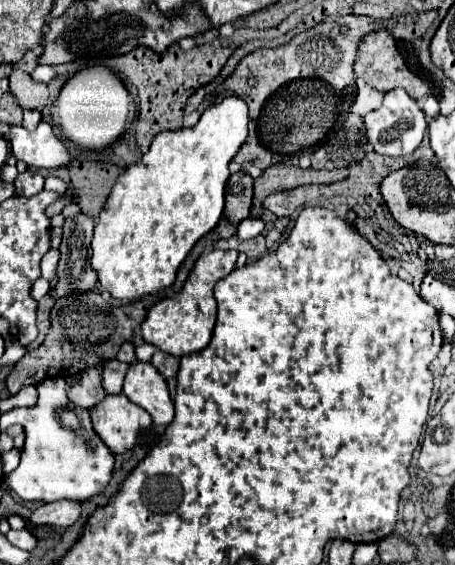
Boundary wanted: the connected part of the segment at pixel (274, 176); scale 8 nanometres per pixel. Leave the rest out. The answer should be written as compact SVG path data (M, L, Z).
M275 163L263 171L261 177L255 179L255 195L253 195L253 207L251 217L261 217L261 201L277 191L289 191L301 185L311 183L335 183L349 175L347 169L301 169L289 163Z

